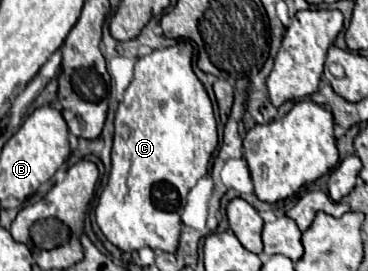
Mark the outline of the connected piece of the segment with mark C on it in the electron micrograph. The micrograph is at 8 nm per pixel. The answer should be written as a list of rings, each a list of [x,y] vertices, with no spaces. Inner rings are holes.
[[[179,41],[173,47],[157,49],[145,57],[139,57],[135,63],[135,77],[125,91],[123,103],[119,103],[111,153],[113,169],[107,187],[99,197],[95,217],[103,235],[121,251],[151,247],[175,253],[183,227],[181,209],[187,193],[209,171],[209,161],[219,143],[217,123],[213,117],[211,99],[203,83],[193,73],[191,61],[193,45],[189,41]]]

